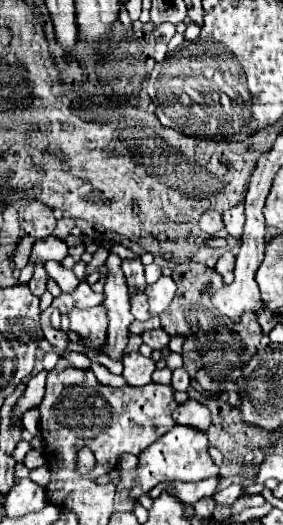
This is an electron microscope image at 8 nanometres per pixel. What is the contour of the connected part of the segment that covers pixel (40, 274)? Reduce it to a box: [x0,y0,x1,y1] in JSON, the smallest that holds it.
[29,261,49,294]

